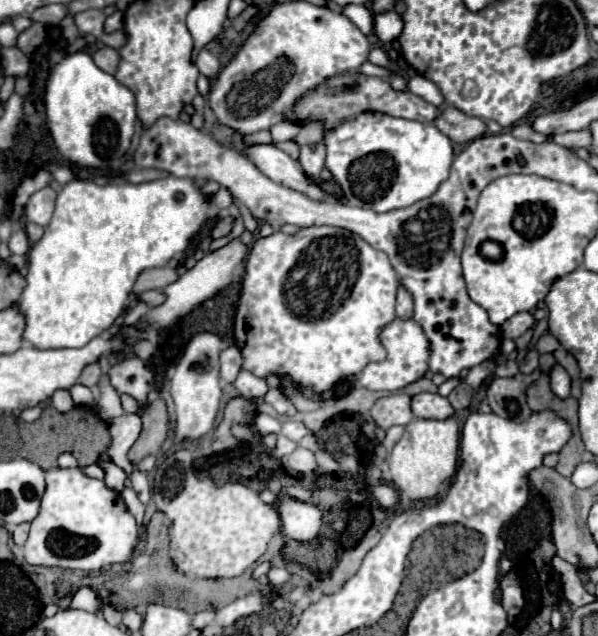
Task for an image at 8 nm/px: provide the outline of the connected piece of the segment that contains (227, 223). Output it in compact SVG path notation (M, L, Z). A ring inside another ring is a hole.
M223 216L219 222L217 222L217 226L213 228L215 230L215 238L221 238L221 236L227 236L229 232L231 232L231 228L233 228L233 222L235 222L235 218L233 216Z

